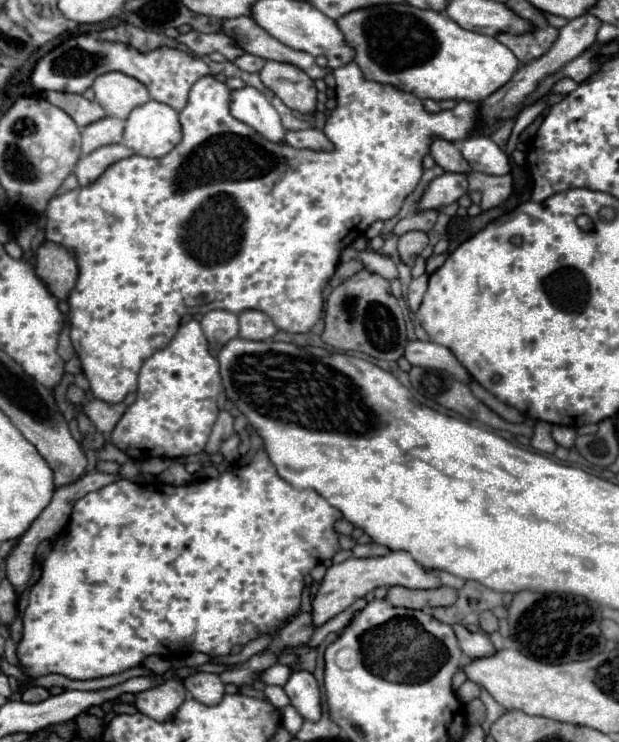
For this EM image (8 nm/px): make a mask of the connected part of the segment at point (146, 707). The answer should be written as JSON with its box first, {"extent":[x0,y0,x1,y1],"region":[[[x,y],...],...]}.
{"extent":[136,681,186,721],"region":[[[164,681],[162,685],[136,695],[136,709],[156,721],[168,721],[184,703],[186,689],[180,681]]]}

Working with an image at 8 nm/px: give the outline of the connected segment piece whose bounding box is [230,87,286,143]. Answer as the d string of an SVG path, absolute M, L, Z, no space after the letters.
M244 87L244 89L232 91L230 111L236 119L254 127L268 141L284 143L286 129L280 123L280 115L258 89Z

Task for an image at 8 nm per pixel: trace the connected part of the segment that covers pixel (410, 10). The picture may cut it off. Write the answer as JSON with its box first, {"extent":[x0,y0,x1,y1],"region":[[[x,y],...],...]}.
{"extent":[336,5,520,103],"region":[[[412,5],[358,9],[340,17],[336,23],[354,47],[354,63],[362,69],[364,79],[392,85],[418,99],[478,103],[506,85],[520,67],[516,55],[496,37],[468,31],[442,13]]]}

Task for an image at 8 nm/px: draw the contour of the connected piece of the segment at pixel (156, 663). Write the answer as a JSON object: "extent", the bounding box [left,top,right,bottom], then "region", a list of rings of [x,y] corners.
{"extent":[142,655,170,675],"region":[[[156,655],[148,657],[142,665],[148,667],[148,669],[150,669],[152,673],[156,673],[156,675],[164,675],[164,673],[170,669],[170,661],[166,661],[166,659],[162,659],[162,657],[156,657]]]}

